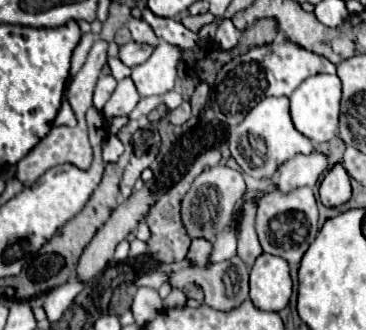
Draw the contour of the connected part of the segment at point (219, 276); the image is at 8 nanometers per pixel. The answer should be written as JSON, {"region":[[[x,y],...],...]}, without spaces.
{"region":[[[235,255],[229,261],[213,263],[209,269],[187,267],[171,271],[167,283],[183,289],[183,283],[197,283],[205,291],[205,303],[213,309],[229,311],[249,299],[249,269]]]}

